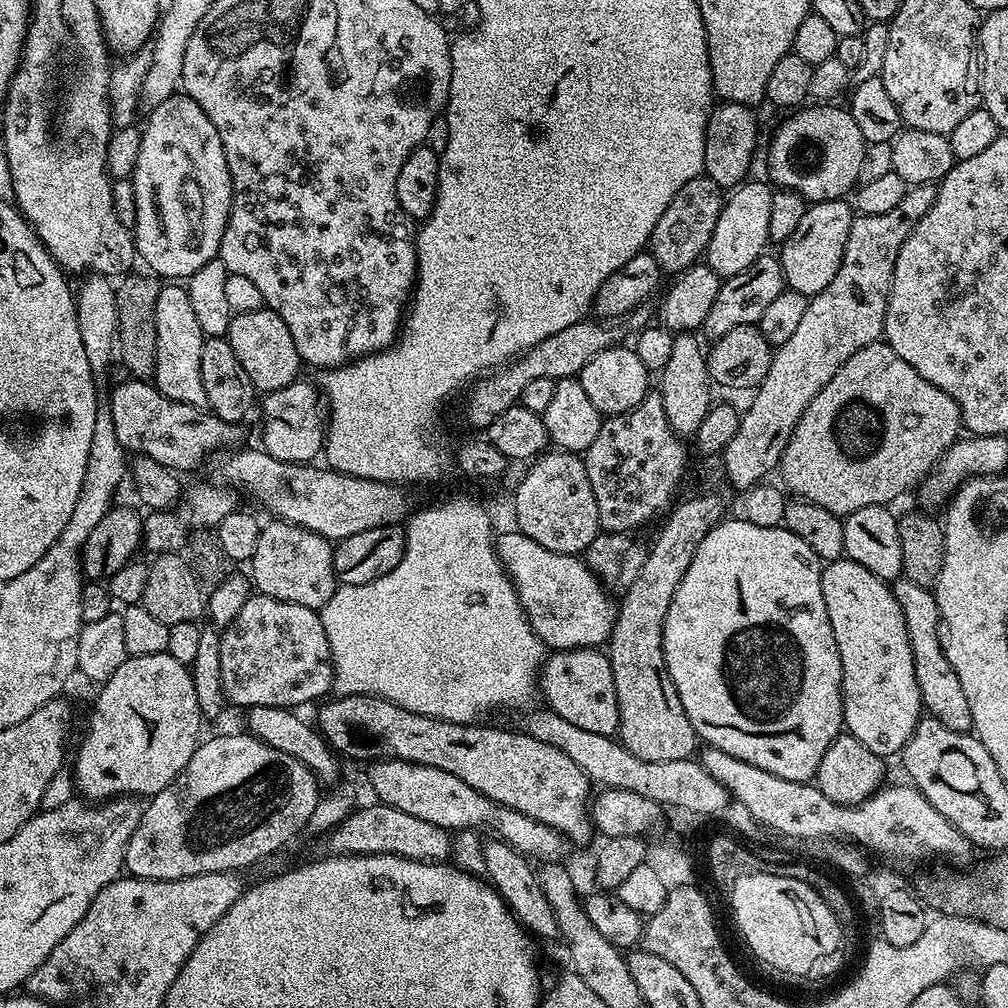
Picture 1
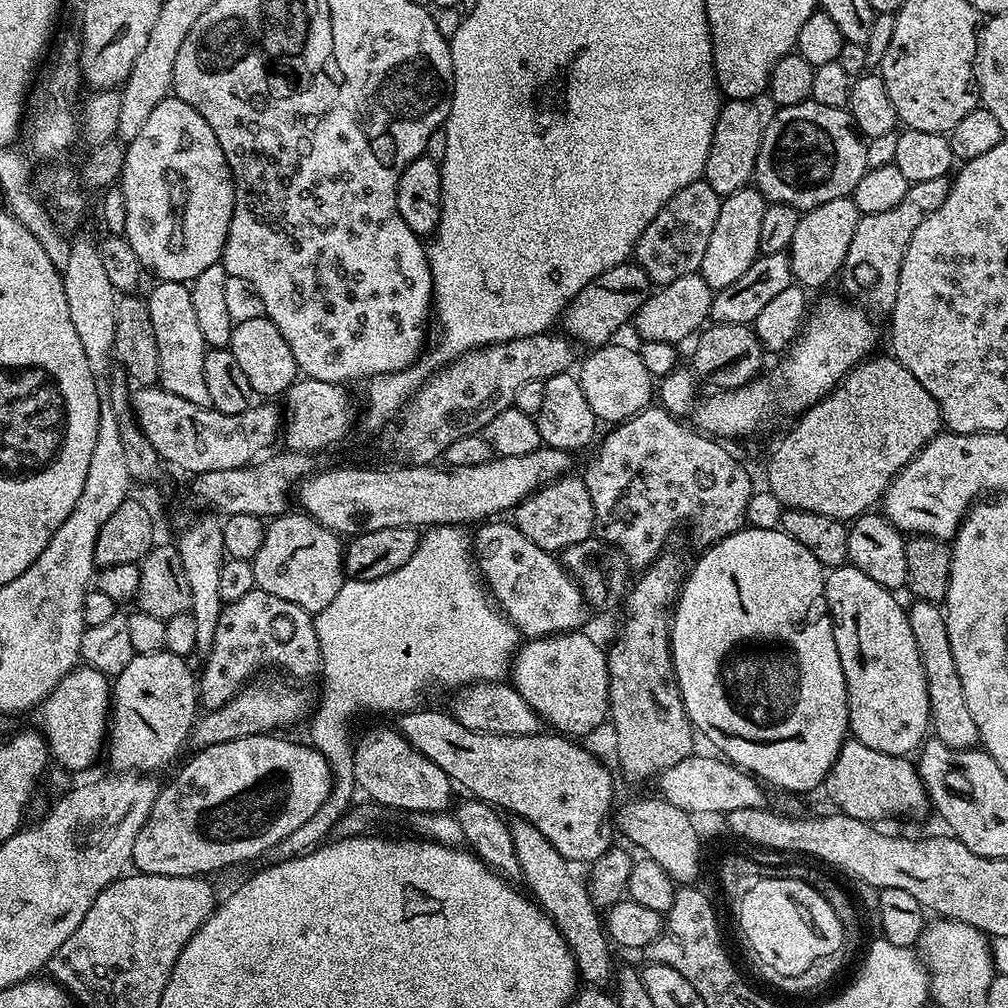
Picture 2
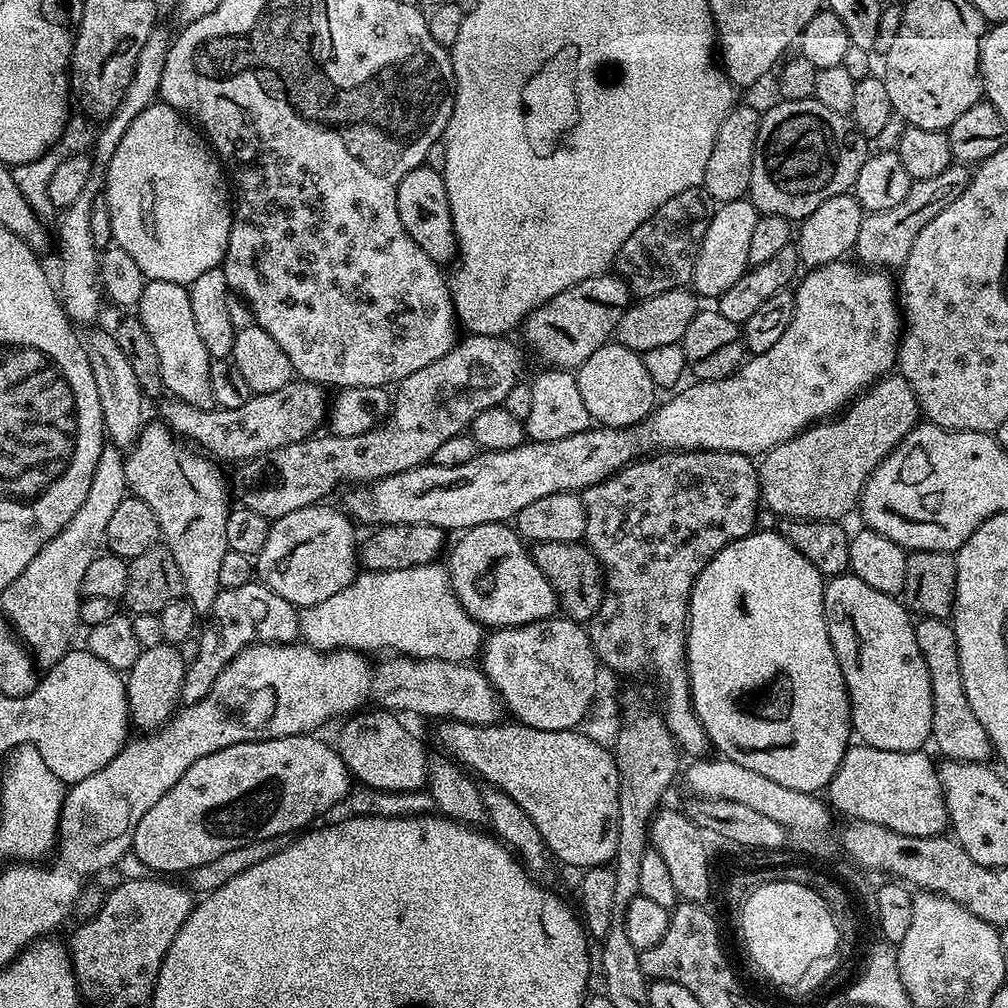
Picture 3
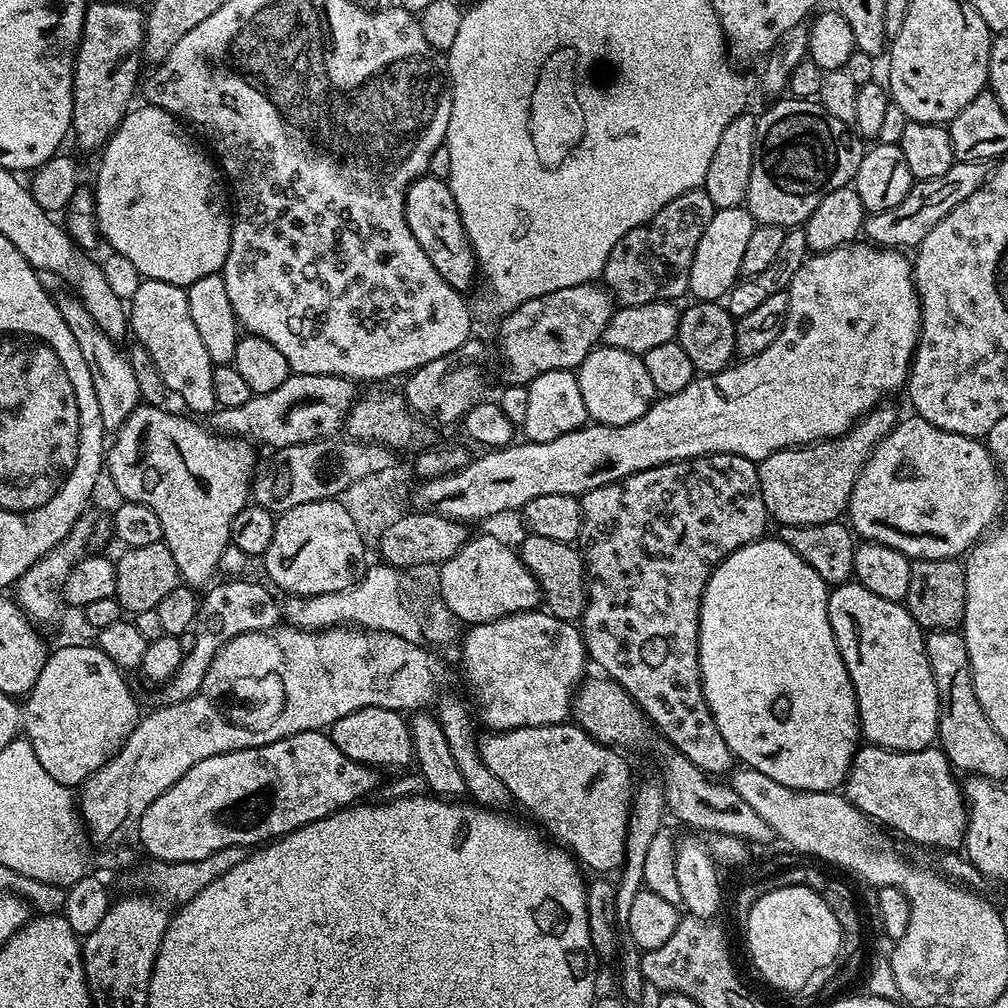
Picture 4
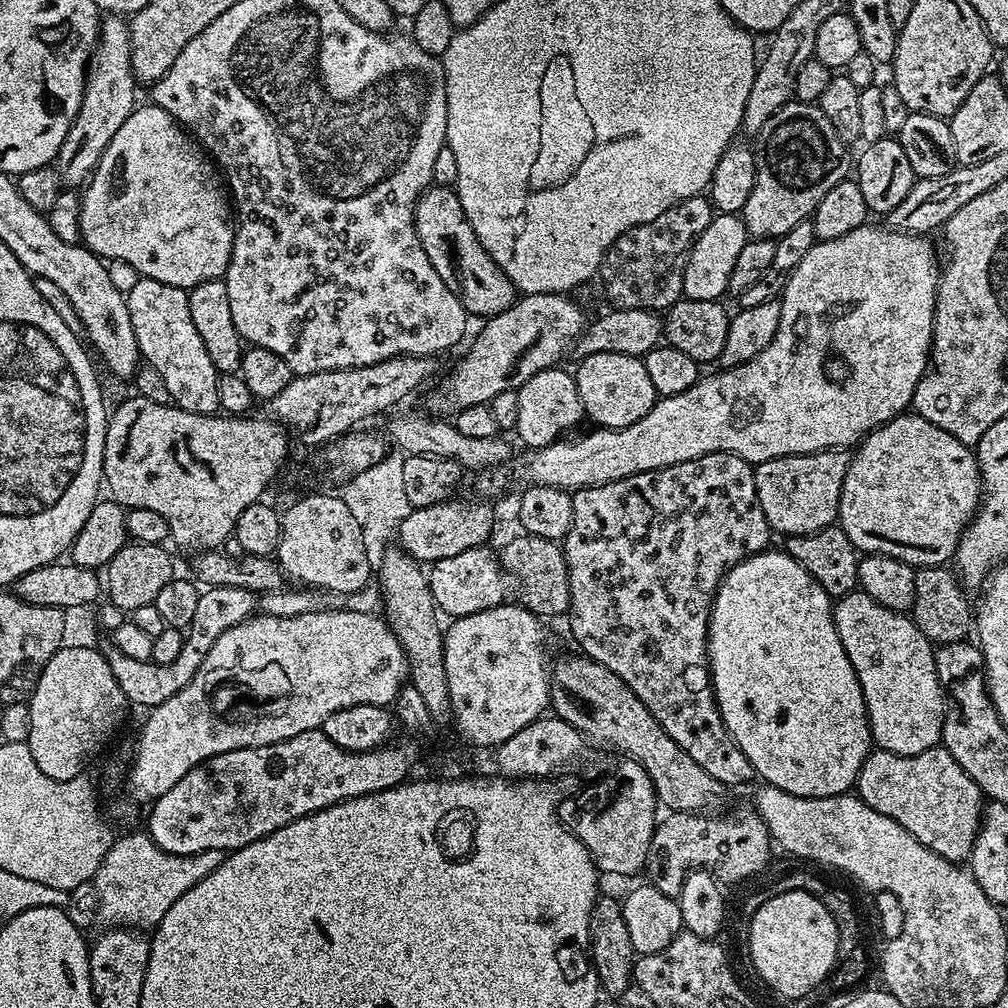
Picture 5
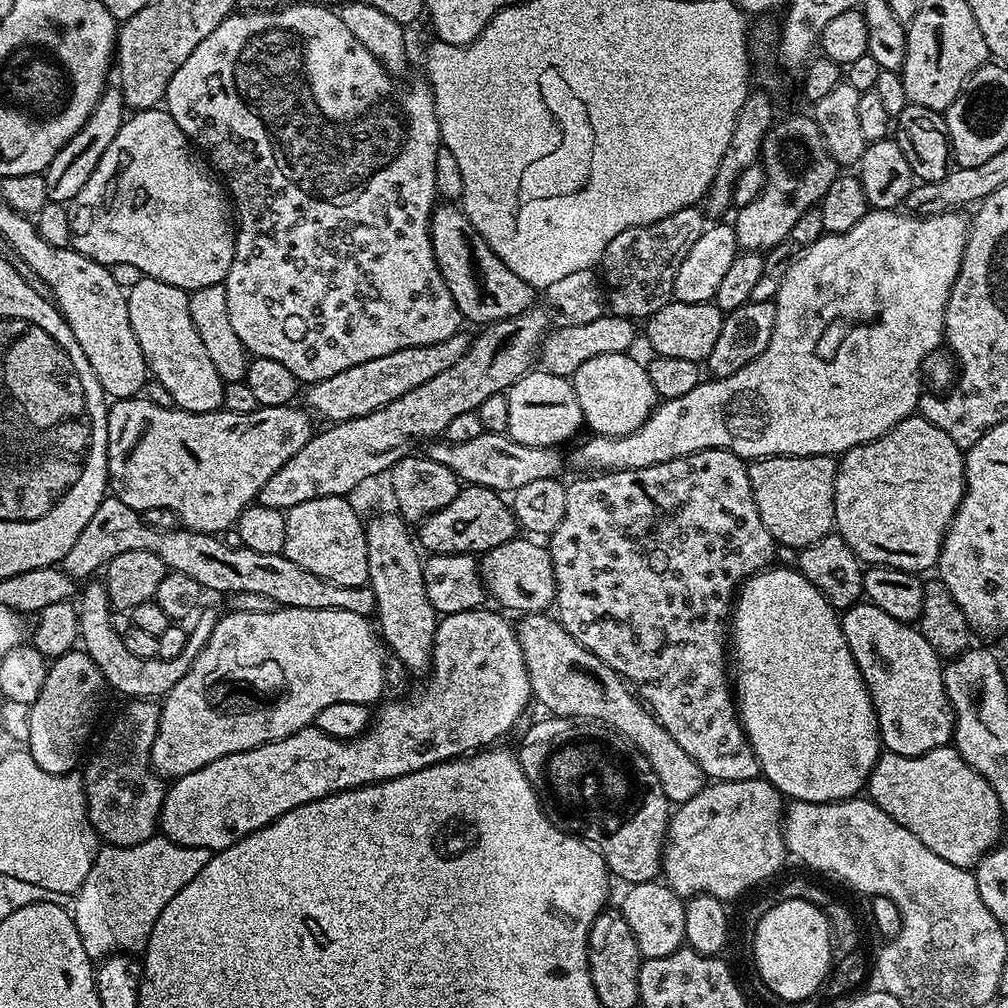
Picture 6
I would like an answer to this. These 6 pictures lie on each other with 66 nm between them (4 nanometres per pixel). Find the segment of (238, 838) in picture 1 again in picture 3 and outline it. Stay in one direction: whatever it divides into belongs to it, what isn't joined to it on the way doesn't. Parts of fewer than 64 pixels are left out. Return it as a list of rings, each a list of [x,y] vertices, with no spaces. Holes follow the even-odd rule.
[[[305,734],[242,742],[198,758],[142,814],[142,822],[134,830],[131,855],[153,868],[153,873],[187,874],[248,843],[307,829],[316,822],[311,820],[330,811],[347,794],[350,781],[339,752],[318,737]]]

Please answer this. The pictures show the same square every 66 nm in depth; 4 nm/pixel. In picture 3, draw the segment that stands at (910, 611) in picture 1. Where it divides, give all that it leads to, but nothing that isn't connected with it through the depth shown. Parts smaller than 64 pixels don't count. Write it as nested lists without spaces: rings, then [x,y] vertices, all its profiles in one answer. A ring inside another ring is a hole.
[[[920,618],[915,621],[915,625],[918,650],[922,650],[922,658],[926,658],[926,670],[930,670],[930,690],[934,702],[931,743],[936,743],[944,760],[961,760],[975,764],[991,761],[994,756],[992,743],[986,730],[982,730],[982,722],[974,718],[974,710],[970,710],[970,702],[962,686],[960,659],[956,653],[956,639],[951,623],[948,620]]]

